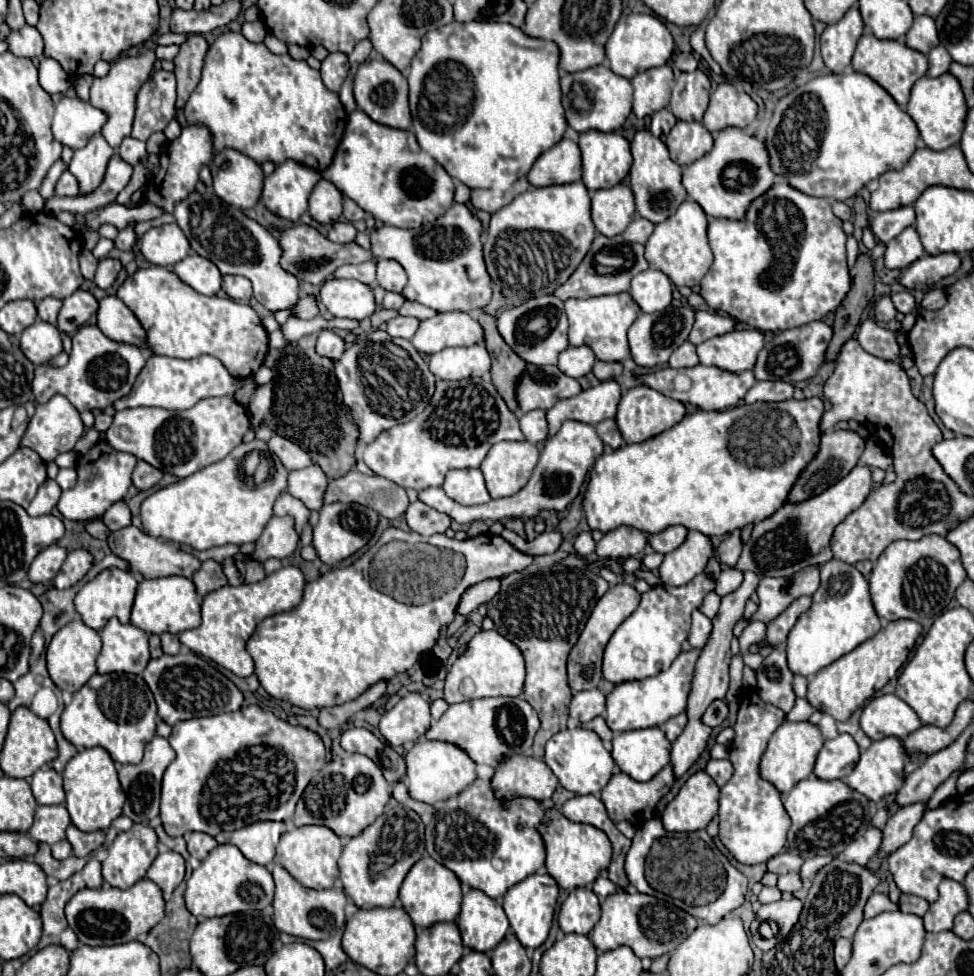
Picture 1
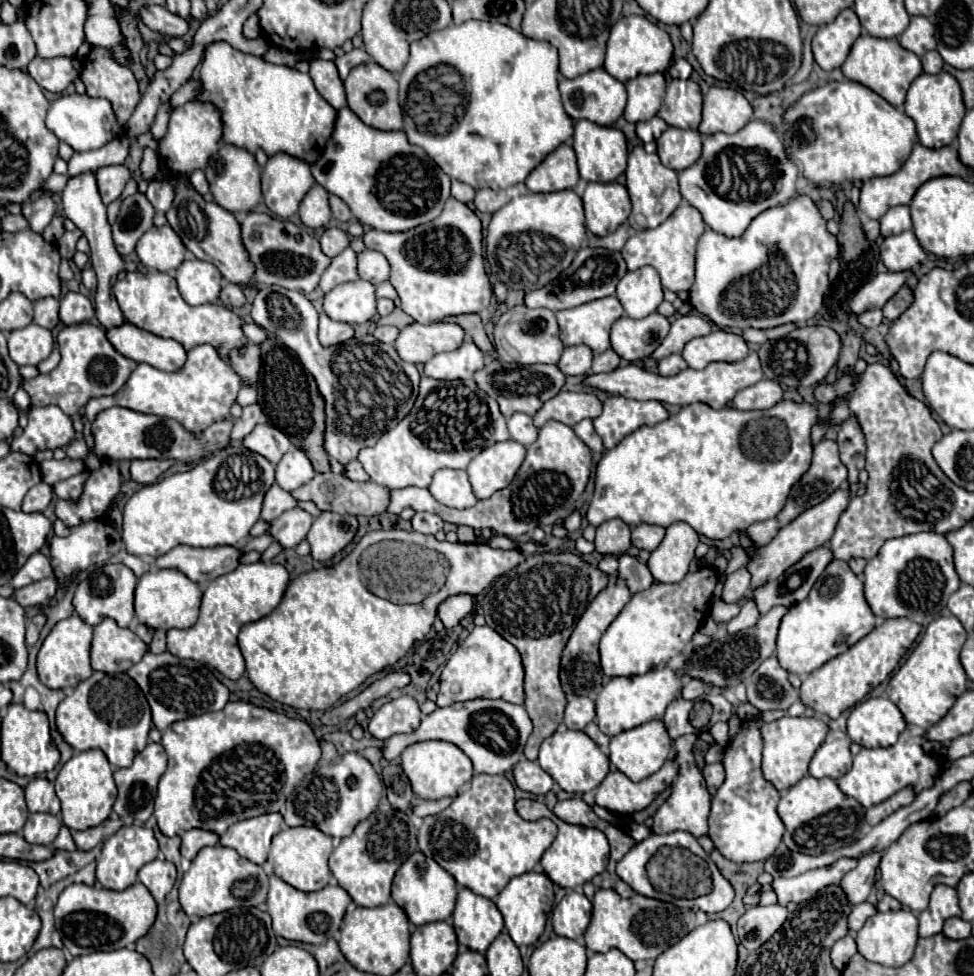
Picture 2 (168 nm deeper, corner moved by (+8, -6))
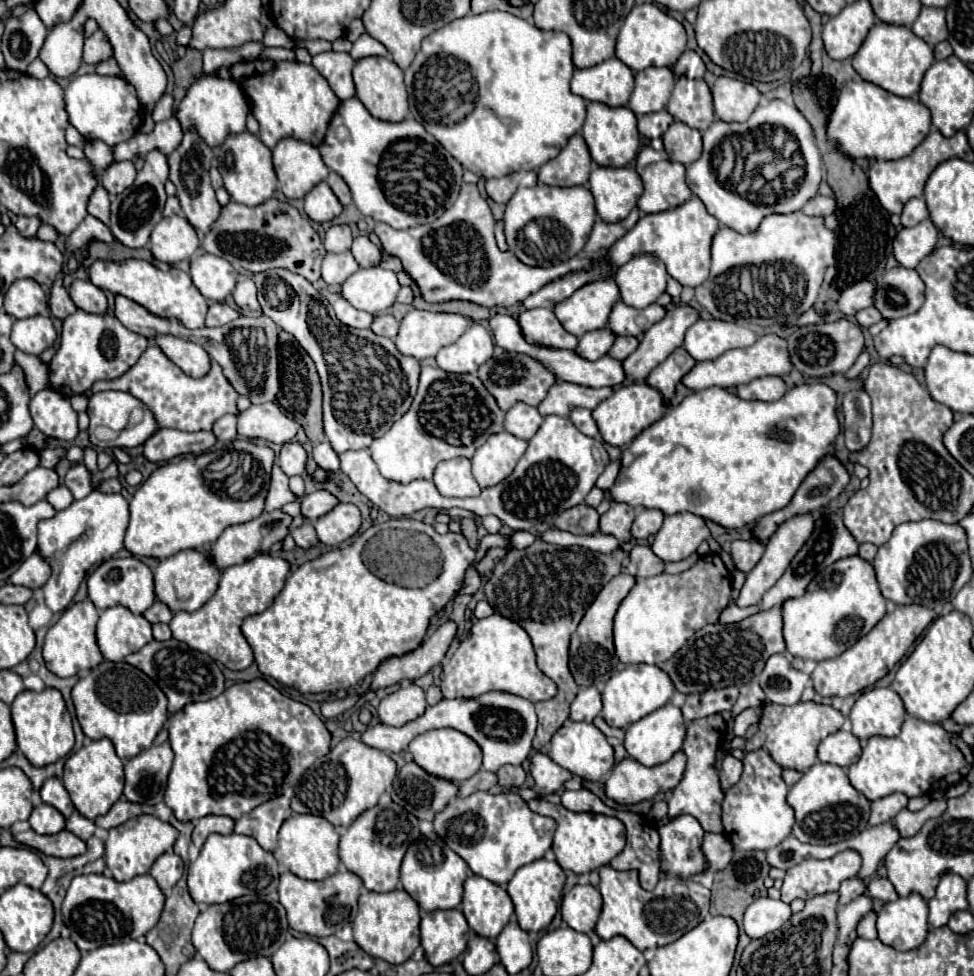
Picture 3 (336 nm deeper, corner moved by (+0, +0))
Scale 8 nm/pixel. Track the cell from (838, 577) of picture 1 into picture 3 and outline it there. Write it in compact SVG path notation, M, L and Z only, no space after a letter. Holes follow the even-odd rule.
M853 555L821 571L809 583L805 595L783 601L781 611L787 651L801 659L823 661L841 655L881 621L885 615L885 597L879 591L873 565Z

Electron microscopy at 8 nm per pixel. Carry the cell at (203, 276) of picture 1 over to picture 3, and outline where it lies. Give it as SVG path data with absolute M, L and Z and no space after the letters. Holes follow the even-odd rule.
M209 253L191 261L189 275L205 299L219 303L235 289L237 283L237 271L233 269L233 265Z

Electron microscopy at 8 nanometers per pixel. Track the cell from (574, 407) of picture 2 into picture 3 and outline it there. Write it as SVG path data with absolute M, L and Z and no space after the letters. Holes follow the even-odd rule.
M555 383L547 397L541 401L537 407L543 417L547 415L561 415L567 417L571 409L575 407L585 407L585 409L595 409L603 399L607 399L613 393L611 387L601 387L601 389L591 389L575 383Z

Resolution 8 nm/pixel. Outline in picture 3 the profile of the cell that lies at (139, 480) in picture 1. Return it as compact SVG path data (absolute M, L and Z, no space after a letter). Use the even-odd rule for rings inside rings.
M157 429L145 443L143 443L143 455L149 461L167 461L179 455L199 455L217 443L217 437L213 431L177 431L177 429Z

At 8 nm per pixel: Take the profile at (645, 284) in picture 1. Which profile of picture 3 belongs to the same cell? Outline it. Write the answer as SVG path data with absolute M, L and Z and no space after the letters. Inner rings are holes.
M637 255L617 269L615 281L621 301L629 307L643 309L665 293L667 271L663 261L655 255Z

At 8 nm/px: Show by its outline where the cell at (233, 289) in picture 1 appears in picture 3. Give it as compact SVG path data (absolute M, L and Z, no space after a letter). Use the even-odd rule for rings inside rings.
M241 275L241 279L237 281L235 285L235 291L233 291L233 297L235 297L235 303L245 311L245 313L257 313L261 311L259 307L259 301L257 301L257 289L253 285L253 281L247 277L247 275Z

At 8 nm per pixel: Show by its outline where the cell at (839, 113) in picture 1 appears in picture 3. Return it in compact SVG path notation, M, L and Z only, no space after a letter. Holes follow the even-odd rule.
M849 81L841 87L839 93L839 101L831 111L829 117L829 125L827 125L827 135L833 143L837 143L841 147L843 153L859 159L859 157L867 157L867 159L901 159L905 155L909 155L931 131L931 111L921 103L921 101L913 101L913 99L905 99L899 95L893 95L869 81Z

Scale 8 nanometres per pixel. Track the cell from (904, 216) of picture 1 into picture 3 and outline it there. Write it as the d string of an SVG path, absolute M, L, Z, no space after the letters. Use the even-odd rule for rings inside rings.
M917 197L917 199L909 199L905 203L905 209L901 213L901 223L903 223L903 227L913 227L913 225L925 221L927 217L929 217L929 211L927 211L925 199Z

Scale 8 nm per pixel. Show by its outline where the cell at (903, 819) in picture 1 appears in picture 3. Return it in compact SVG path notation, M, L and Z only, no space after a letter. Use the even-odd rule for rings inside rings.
M859 877L847 879L841 883L841 889L839 889L839 905L845 905L845 903L857 899L863 893L865 893L865 883Z

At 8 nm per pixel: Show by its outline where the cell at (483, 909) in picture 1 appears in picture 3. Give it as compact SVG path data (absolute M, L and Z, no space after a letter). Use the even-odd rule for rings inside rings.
M471 875L465 881L461 911L477 935L497 939L513 915L513 901L503 887L479 875Z

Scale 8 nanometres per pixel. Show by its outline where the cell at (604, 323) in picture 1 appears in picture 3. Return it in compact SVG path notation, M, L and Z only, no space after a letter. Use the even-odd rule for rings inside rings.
M591 281L577 289L571 297L553 307L555 317L575 337L607 325L613 305L619 301L615 281Z

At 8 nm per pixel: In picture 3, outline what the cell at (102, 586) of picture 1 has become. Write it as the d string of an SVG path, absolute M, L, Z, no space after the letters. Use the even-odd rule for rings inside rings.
M137 557L127 559L109 559L101 563L87 581L89 585L89 599L97 609L107 609L113 605L125 605L133 609L133 613L143 613L155 603L155 585L153 585L153 571L139 561Z

